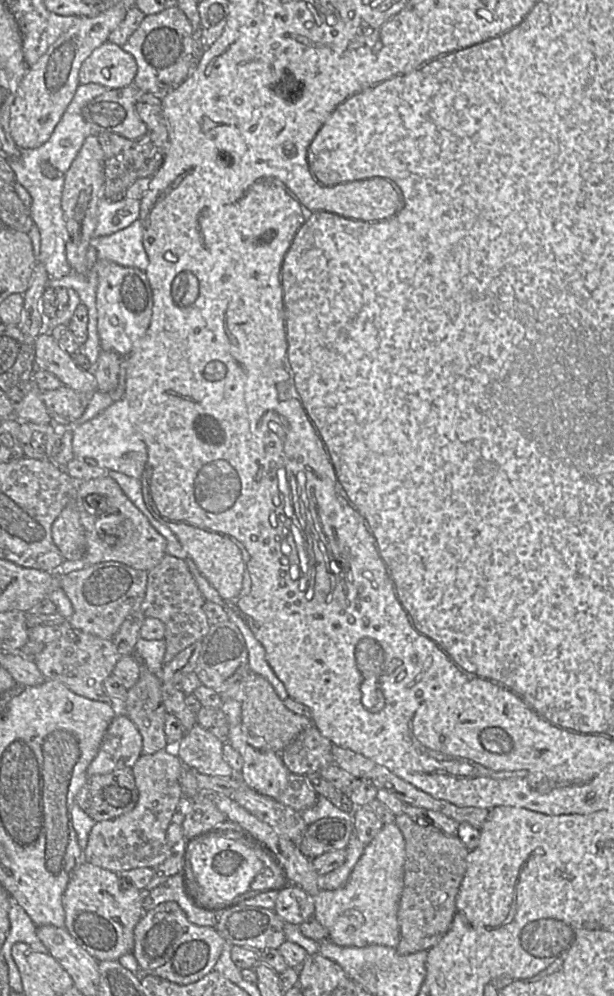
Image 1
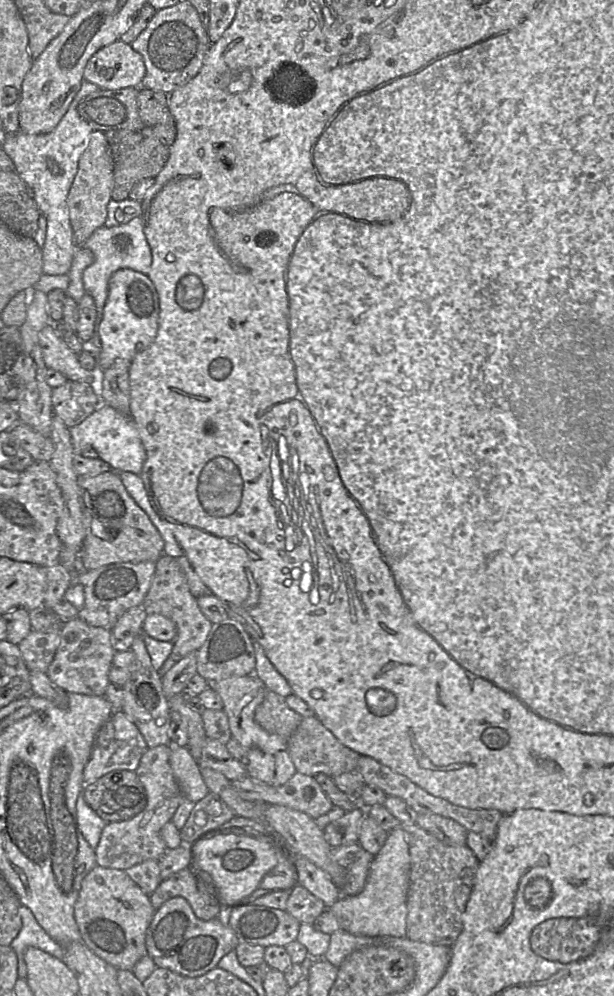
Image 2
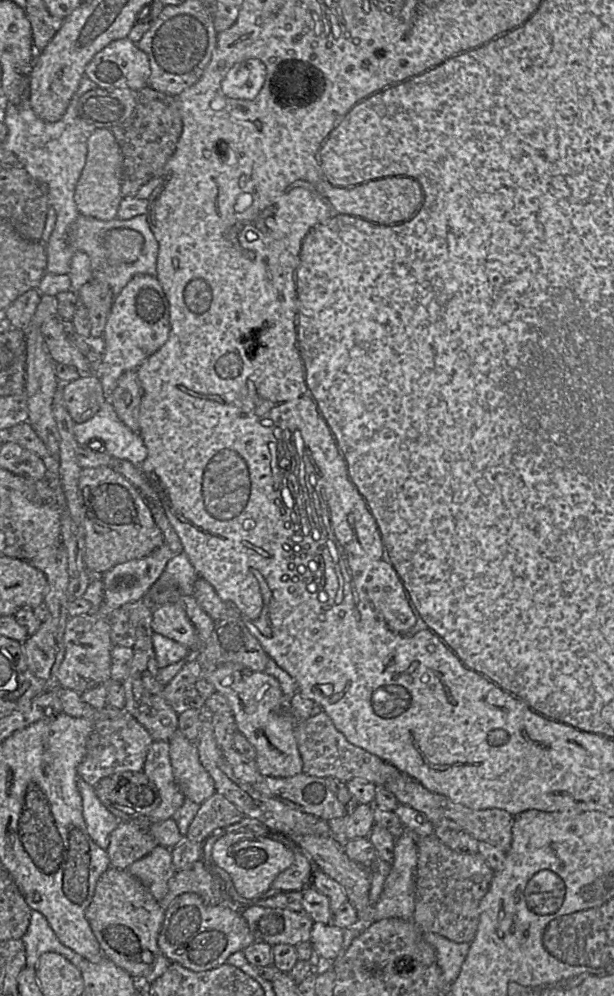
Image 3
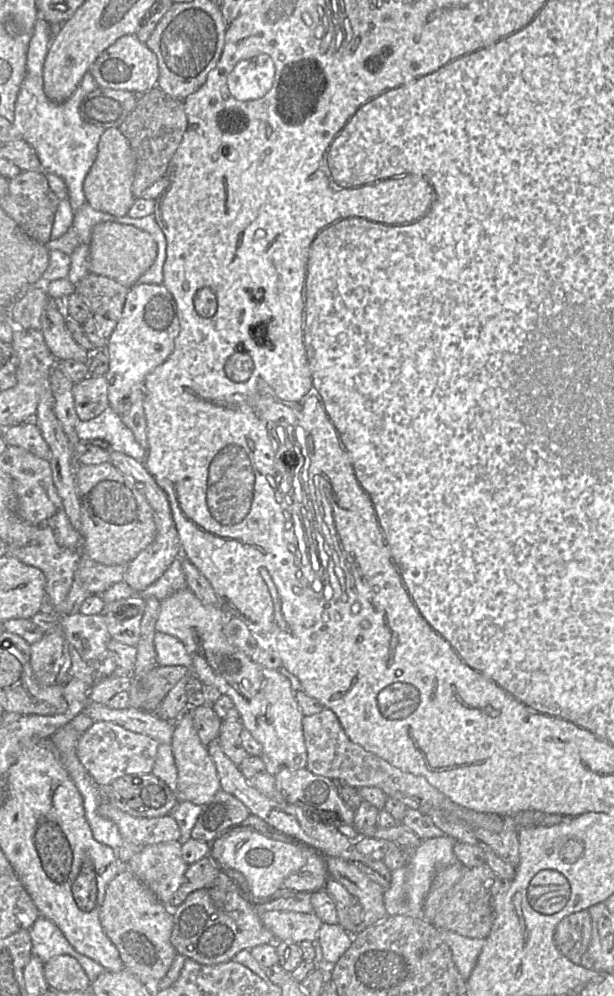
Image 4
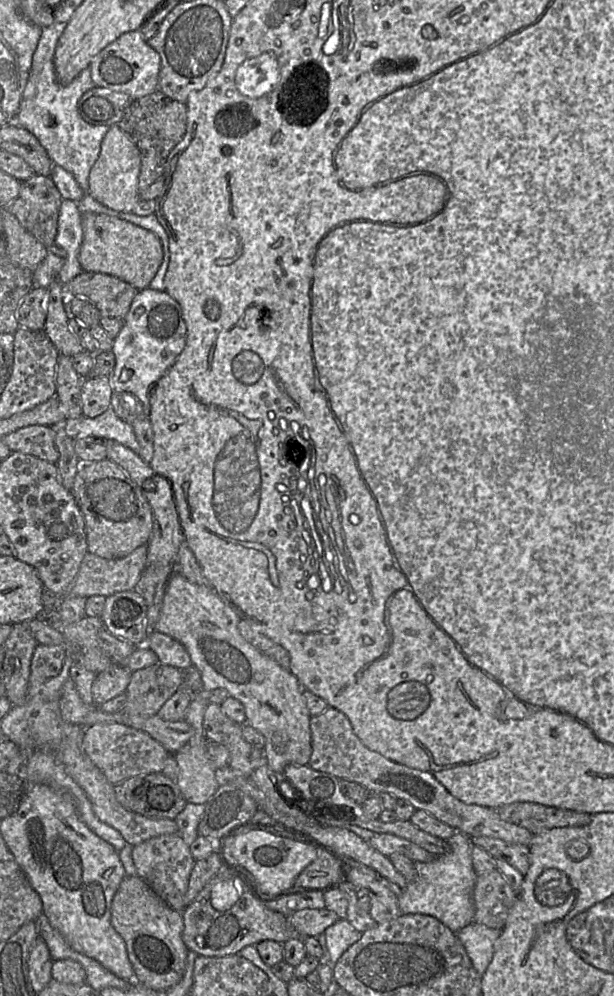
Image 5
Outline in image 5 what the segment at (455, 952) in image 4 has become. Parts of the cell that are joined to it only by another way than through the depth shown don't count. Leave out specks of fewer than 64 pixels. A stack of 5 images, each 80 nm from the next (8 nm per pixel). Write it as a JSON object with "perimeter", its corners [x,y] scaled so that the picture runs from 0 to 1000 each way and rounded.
{"perimeter":[[[769,927],[743,938],[757,951],[774,974],[787,979],[801,965],[806,946],[816,939],[816,933]]]}

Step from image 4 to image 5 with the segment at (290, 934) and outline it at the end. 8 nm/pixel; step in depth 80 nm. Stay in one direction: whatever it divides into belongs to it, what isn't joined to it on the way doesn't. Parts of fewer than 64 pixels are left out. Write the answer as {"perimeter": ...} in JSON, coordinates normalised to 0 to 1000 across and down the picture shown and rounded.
{"perimeter":[[[533,912],[477,916],[469,919],[469,923],[489,938],[489,942],[516,941],[536,930],[554,924],[546,916]]]}

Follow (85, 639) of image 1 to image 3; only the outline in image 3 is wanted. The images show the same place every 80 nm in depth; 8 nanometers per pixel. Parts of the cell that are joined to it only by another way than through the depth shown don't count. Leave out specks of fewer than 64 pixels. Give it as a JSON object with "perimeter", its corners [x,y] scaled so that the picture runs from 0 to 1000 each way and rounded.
{"perimeter":[[[153,614],[114,619],[104,635],[104,661],[88,680],[101,691],[127,697],[181,684],[181,630],[176,621]]]}

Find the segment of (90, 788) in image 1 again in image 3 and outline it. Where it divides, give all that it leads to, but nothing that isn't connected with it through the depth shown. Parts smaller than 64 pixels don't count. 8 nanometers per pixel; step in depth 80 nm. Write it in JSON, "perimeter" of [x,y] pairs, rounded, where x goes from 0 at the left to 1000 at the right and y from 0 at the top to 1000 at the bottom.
{"perimeter":[[[233,775],[179,778],[153,793],[166,808],[197,825],[239,819],[262,805],[254,789]]]}

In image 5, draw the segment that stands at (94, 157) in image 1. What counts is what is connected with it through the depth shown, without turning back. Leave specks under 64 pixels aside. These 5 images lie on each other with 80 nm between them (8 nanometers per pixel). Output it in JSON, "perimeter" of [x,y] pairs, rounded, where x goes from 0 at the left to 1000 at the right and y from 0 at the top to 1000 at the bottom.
{"perimeter":[[[191,124],[179,127],[164,143],[161,157],[148,169],[142,194],[176,209],[195,213],[215,213],[228,200],[225,193],[228,169],[226,149]]]}

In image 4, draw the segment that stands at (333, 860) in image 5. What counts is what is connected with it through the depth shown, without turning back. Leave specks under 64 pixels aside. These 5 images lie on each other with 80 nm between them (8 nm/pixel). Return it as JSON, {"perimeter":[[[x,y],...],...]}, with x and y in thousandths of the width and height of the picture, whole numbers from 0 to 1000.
{"perimeter":[[[508,852],[508,856],[500,853],[498,867],[463,884],[461,892],[485,896],[515,896],[528,894],[536,883],[529,859]]]}

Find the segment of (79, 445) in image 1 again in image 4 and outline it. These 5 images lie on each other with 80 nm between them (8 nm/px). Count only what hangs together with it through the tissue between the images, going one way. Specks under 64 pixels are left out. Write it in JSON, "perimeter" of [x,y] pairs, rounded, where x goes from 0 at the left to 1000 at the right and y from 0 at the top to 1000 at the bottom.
{"perimeter":[[[179,408],[145,423],[129,422],[124,436],[130,443],[164,442],[179,452],[202,455],[225,463],[236,463],[239,452],[221,443],[217,434]]]}

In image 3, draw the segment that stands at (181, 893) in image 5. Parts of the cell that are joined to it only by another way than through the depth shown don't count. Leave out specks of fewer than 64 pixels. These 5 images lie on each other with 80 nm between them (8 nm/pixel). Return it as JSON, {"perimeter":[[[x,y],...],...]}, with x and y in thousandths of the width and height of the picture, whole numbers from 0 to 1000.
{"perimeter":[[[256,849],[243,857],[213,867],[207,873],[256,905],[272,898],[274,886],[287,877],[279,852],[267,849]]]}

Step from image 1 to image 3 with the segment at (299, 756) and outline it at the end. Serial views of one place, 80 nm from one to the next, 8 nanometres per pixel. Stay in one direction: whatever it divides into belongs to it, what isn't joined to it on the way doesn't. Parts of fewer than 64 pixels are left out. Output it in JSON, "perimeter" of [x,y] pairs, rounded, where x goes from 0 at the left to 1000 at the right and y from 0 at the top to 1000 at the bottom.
{"perimeter":[[[528,714],[500,722],[485,722],[480,741],[493,764],[492,775],[505,779],[544,780],[559,785],[590,782],[624,789],[634,780],[655,776],[638,767],[572,747]]]}

